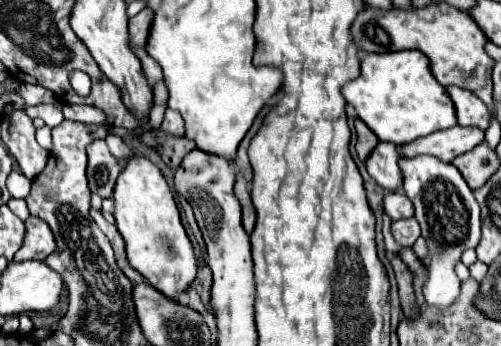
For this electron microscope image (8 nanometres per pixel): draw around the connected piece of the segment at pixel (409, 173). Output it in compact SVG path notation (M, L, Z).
M401 156L399 168L403 174L405 196L415 206L415 218L421 226L421 236L429 246L429 254L425 258L425 264L429 266L429 280L423 286L423 296L427 304L447 308L455 302L461 286L453 266L461 258L461 252L467 248L475 248L481 238L479 204L453 164L441 162L435 156Z

